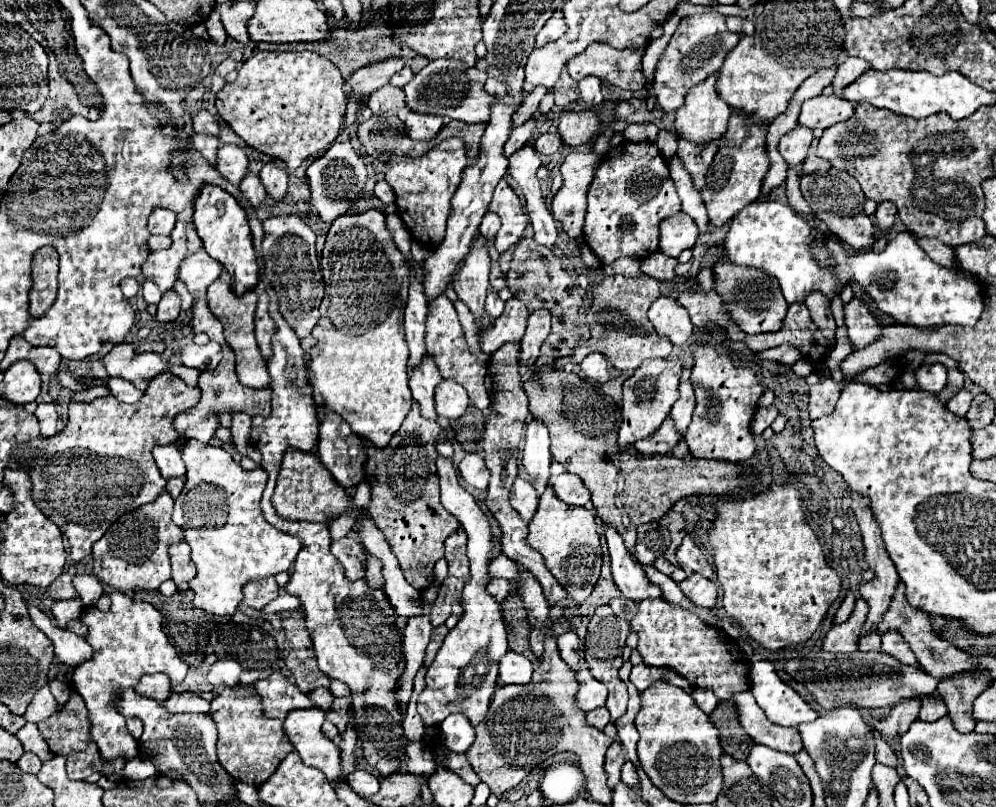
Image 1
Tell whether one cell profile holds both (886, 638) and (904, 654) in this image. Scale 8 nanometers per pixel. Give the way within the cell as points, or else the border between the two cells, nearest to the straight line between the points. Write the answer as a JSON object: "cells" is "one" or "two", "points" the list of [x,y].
{"cells":"one","points":[[901,653]]}

